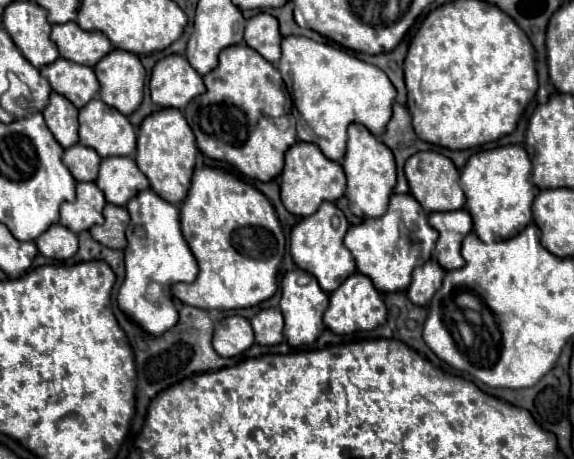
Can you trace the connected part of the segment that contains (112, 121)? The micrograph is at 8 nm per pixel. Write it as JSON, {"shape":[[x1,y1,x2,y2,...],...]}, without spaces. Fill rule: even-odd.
{"shape":[[94,98,80,110,80,144,94,148,100,158,130,156,136,150,136,128,118,110]]}

